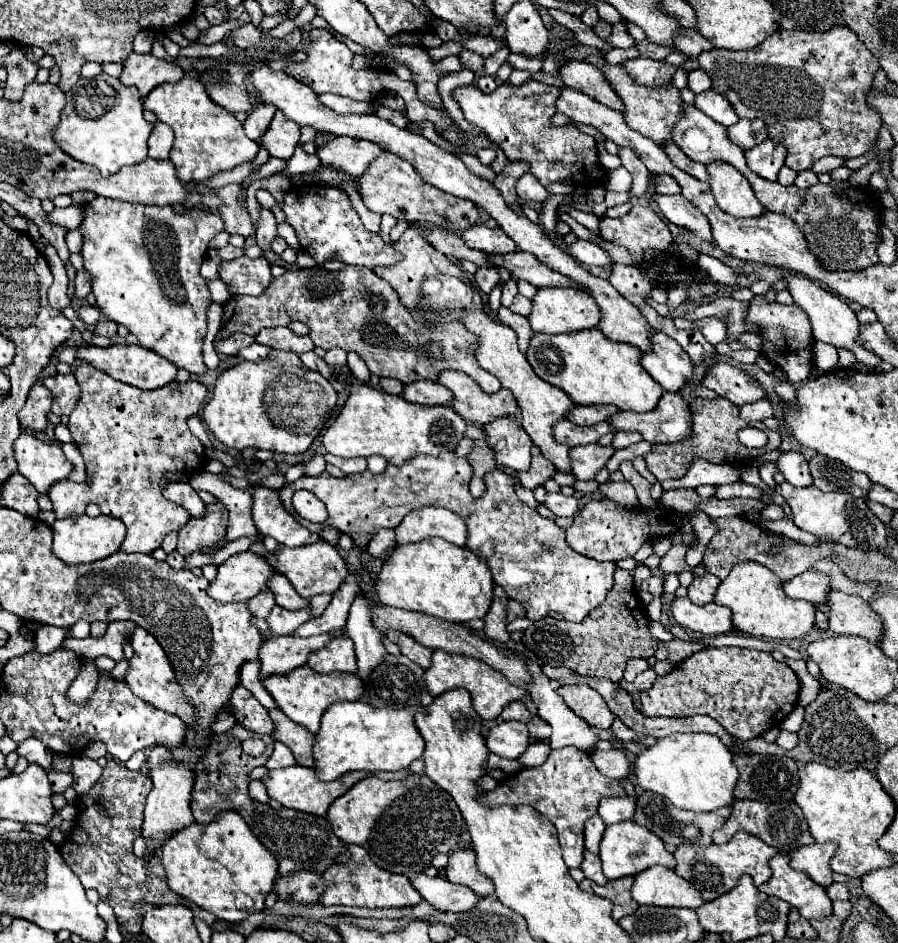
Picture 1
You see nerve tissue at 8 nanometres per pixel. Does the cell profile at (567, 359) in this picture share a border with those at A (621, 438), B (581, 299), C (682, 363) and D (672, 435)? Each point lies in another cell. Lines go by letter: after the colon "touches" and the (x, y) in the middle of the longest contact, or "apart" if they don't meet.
A: apart
B: touches (566, 332)
C: touches (649, 374)
D: touches (646, 411)

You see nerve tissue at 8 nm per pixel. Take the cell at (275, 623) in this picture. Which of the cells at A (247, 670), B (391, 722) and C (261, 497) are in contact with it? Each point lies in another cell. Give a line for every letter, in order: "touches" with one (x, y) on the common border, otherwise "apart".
A: apart
B: apart
C: apart

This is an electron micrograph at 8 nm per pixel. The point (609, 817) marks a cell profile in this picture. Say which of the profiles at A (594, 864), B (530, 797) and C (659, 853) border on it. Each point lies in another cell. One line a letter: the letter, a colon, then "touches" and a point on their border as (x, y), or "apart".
A: apart
B: touches (608, 796)
C: touches (619, 821)

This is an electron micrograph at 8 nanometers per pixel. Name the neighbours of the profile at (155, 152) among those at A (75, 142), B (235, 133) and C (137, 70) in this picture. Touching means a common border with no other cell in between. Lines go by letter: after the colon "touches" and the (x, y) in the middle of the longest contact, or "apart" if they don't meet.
A: touches (147, 141)
B: touches (173, 133)
C: apart

